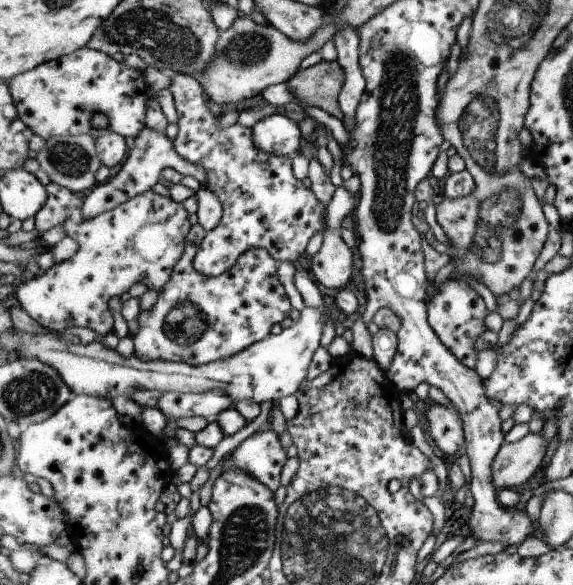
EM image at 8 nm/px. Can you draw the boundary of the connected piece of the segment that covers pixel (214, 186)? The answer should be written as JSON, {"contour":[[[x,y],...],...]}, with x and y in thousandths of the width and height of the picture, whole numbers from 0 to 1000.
{"contour":[[[312,125],[302,128],[302,140],[298,140],[295,154],[300,159],[305,185],[312,198],[309,205],[312,219],[311,231],[304,239],[305,253],[309,255],[309,260],[323,270],[323,274],[330,274],[330,277],[337,277],[337,280],[347,280],[347,284],[354,284],[354,291],[361,291],[361,315],[358,318],[372,325],[372,332],[379,333],[379,338],[382,338],[391,356],[386,383],[382,383],[375,393],[360,398],[358,410],[354,410],[351,419],[351,427],[347,427],[339,444],[340,458],[361,474],[386,472],[389,467],[396,467],[407,460],[417,441],[422,439],[422,434],[428,434],[428,431],[431,431],[431,427],[438,427],[438,424],[466,426],[485,450],[497,448],[497,444],[515,448],[518,441],[525,441],[525,438],[532,434],[532,427],[536,427],[536,421],[539,421],[543,407],[546,407],[550,400],[557,400],[557,397],[567,397],[567,359],[572,357],[572,349],[564,349],[564,345],[550,335],[550,328],[543,325],[543,320],[536,321],[536,318],[532,318],[532,311],[525,311],[525,308],[518,308],[518,304],[515,304],[515,297],[511,297],[510,270],[497,265],[478,265],[466,263],[466,260],[455,260],[455,256],[445,250],[445,239],[442,239],[442,221],[429,219],[424,212],[410,210],[405,215],[389,219],[389,215],[386,215],[386,205],[382,205],[386,197],[372,195],[372,191],[365,188],[365,164],[358,161],[353,144],[340,132],[333,130],[333,126]]]}

